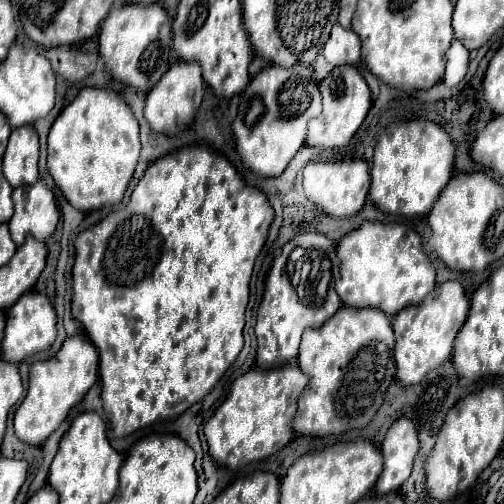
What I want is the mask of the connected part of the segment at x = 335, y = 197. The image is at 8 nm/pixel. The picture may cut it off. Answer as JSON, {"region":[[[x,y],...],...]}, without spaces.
{"region":[[[335,161],[335,163],[309,163],[303,171],[303,189],[305,195],[317,205],[321,207],[325,213],[333,215],[333,217],[351,217],[355,215],[363,203],[365,203],[365,195],[369,191],[369,165],[365,161]]]}

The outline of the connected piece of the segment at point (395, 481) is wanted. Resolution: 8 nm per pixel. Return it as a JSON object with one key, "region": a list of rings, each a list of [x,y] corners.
{"region":[[[399,419],[391,425],[381,445],[381,453],[385,453],[383,473],[375,483],[375,493],[385,495],[391,491],[399,491],[399,487],[409,479],[413,461],[419,453],[419,437],[413,421]]]}

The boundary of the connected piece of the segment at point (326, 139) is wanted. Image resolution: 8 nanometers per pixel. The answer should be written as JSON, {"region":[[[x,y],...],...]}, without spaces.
{"region":[[[343,65],[343,67],[335,67],[321,81],[321,95],[323,95],[323,111],[307,125],[307,145],[325,147],[325,149],[345,147],[361,127],[371,107],[371,91],[355,65]]]}

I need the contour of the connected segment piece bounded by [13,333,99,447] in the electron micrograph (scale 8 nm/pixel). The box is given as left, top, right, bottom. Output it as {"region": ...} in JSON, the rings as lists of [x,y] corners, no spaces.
{"region":[[[79,333],[67,337],[57,351],[55,357],[49,361],[37,361],[29,369],[29,389],[15,413],[15,435],[19,441],[29,445],[43,445],[45,439],[61,425],[67,417],[69,409],[83,399],[83,395],[95,385],[99,373],[99,355],[95,345],[89,341],[87,335]]]}

